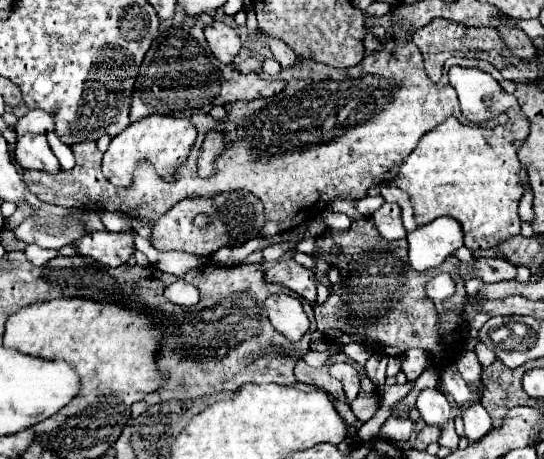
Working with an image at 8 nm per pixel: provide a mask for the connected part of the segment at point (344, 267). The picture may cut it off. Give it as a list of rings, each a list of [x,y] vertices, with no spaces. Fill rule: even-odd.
[[[370,217],[354,221],[350,231],[326,231],[328,239],[336,239],[342,247],[338,257],[330,257],[330,265],[338,267],[340,281],[332,285],[330,297],[322,305],[314,305],[318,331],[326,341],[334,341],[340,345],[358,343],[374,353],[382,353],[386,357],[400,357],[408,349],[418,347],[430,353],[430,357],[440,365],[448,363],[450,359],[458,359],[464,351],[464,333],[462,325],[458,325],[454,337],[446,341],[442,347],[440,333],[438,333],[438,311],[432,301],[424,293],[424,285],[442,271],[452,273],[456,281],[456,293],[450,301],[446,301],[446,311],[456,311],[460,305],[466,303],[464,281],[460,279],[460,261],[450,255],[444,265],[430,271],[414,271],[408,265],[408,247],[406,241],[390,241],[386,243],[380,233],[376,231]]]

